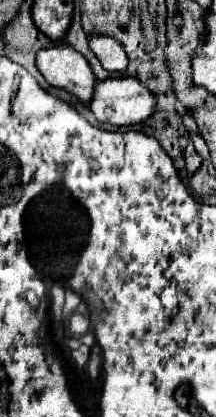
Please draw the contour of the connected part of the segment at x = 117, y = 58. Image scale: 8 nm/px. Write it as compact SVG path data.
M89 35L89 45L99 63L107 71L125 71L127 69L127 53L123 51L121 43L113 37L105 35Z

